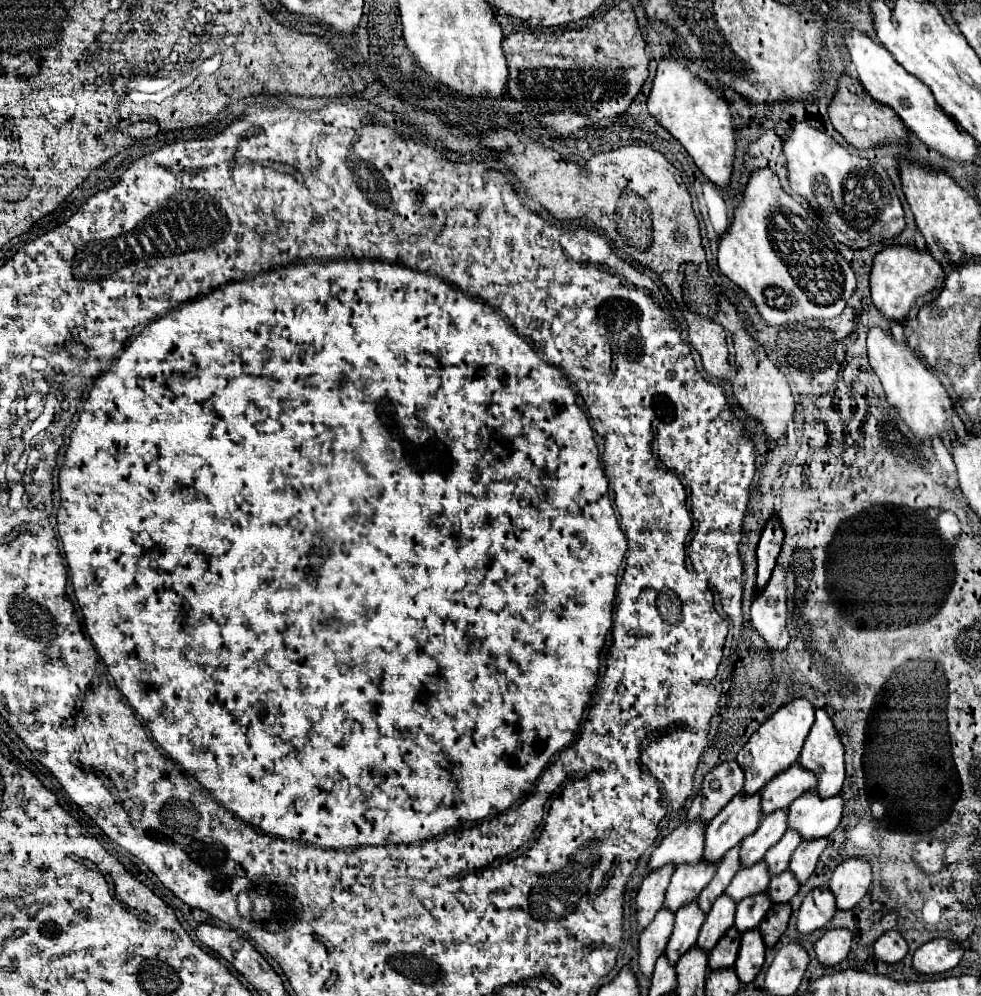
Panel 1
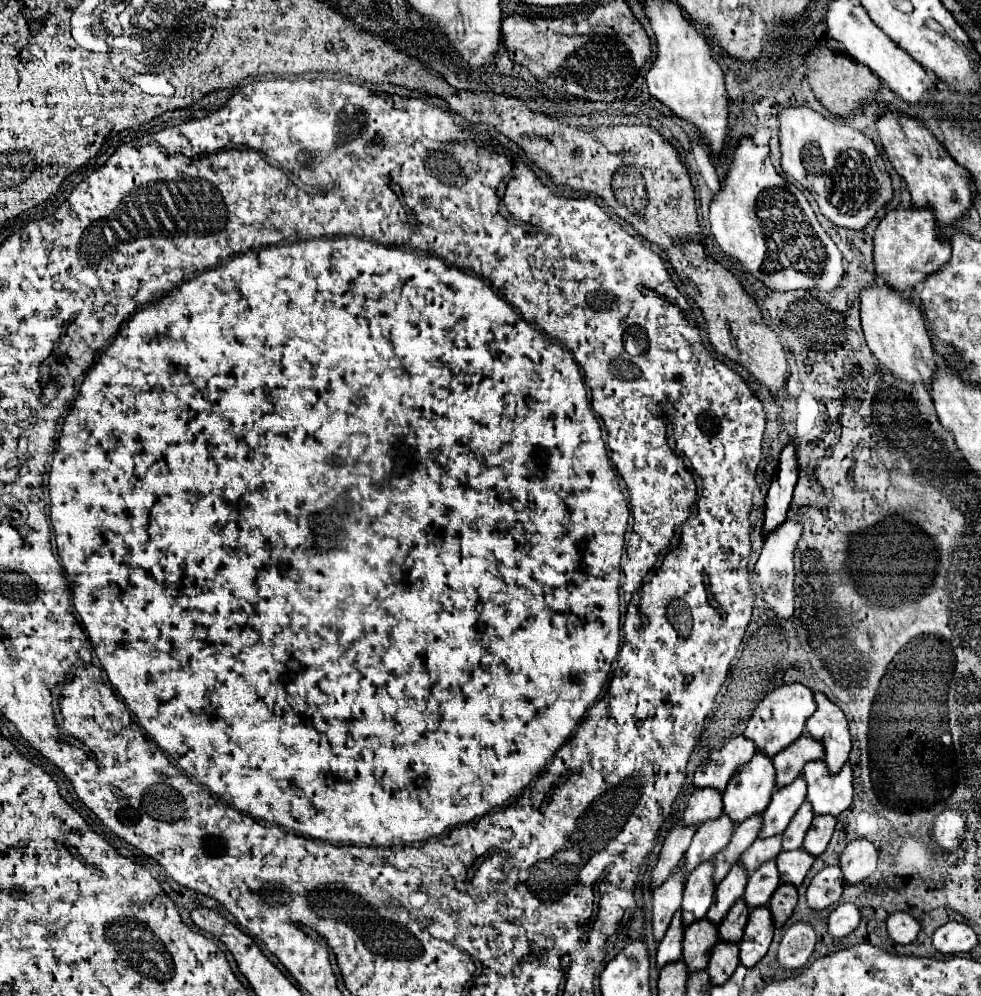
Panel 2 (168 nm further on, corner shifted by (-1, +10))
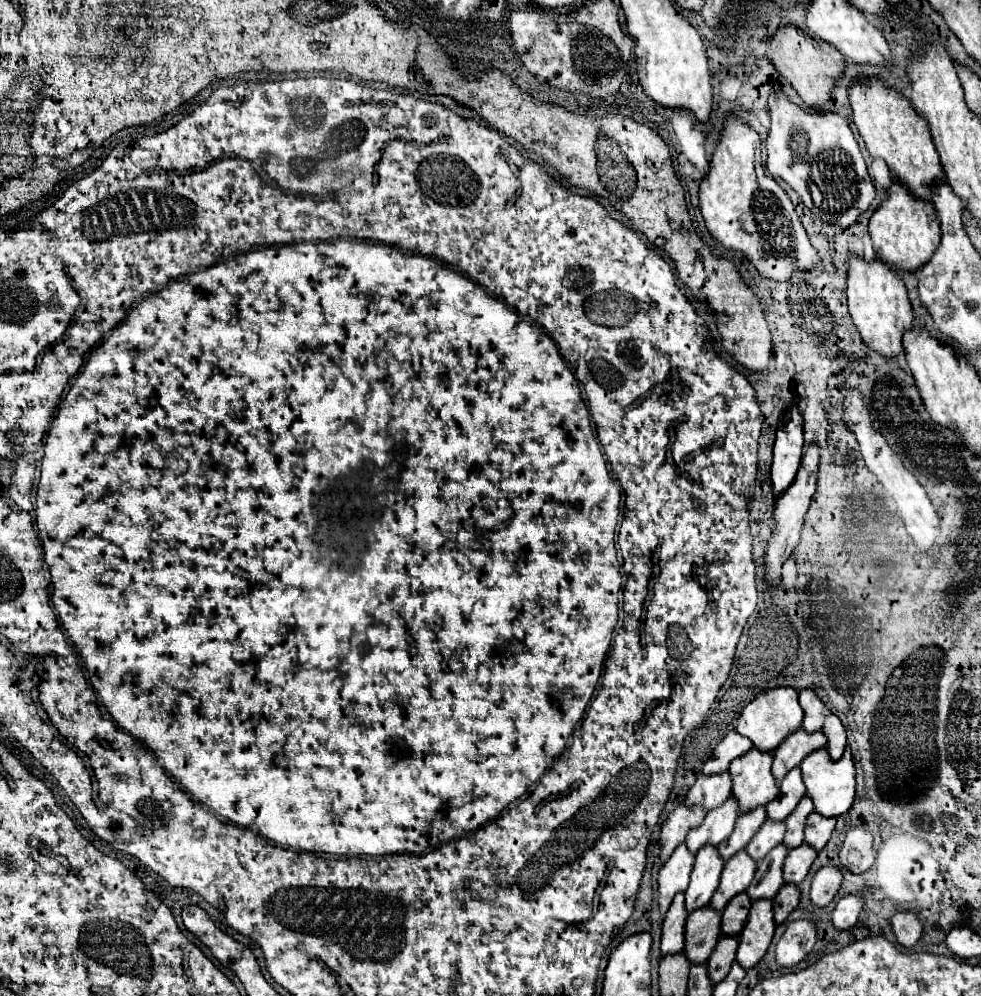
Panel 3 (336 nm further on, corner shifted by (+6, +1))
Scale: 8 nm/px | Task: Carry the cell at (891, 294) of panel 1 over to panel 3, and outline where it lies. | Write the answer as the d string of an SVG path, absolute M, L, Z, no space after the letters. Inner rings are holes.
M894 183L888 191L888 199L870 217L870 237L876 259L890 265L892 269L916 271L926 265L926 261L930 261L930 255L934 255L934 249L940 245L936 209L932 203L914 199L900 183Z

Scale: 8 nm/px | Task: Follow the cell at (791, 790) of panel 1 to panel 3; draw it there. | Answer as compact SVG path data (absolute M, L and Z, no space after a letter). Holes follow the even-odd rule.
M804 729L792 733L782 745L774 749L774 763L772 763L774 779L782 781L784 775L790 769L798 767L808 753L814 753L824 745L826 745L826 737L822 733L806 733Z

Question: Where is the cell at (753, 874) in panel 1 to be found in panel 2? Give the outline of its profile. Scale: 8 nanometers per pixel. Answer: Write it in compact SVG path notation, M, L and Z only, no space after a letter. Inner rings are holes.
M781 834L769 838L757 838L741 856L741 864L747 872L757 870L765 860L777 858L781 852Z

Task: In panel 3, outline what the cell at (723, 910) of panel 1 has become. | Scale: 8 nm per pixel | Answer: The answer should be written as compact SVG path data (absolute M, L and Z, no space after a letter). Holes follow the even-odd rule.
M738 851L730 861L726 861L720 877L720 885L710 901L710 909L722 913L726 903L748 889L756 871L756 863L746 855L746 851Z

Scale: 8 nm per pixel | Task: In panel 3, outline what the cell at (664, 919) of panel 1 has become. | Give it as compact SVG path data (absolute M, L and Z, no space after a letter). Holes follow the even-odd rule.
M682 843L658 871L658 913L660 913L660 919L664 919L674 895L686 891L692 865L694 865L694 855Z

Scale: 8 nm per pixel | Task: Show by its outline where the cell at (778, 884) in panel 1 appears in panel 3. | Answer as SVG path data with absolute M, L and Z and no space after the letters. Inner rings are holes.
M800 845L798 849L790 849L784 861L784 883L800 885L804 877L808 875L808 869L812 867L816 859L816 851L810 849L808 845Z

